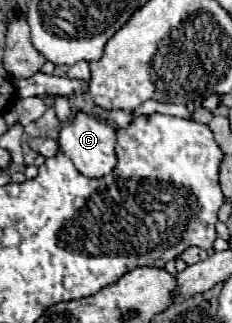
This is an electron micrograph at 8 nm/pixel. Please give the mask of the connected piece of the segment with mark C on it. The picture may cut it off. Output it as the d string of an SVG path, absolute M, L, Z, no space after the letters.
M79 111L69 125L65 125L59 133L59 147L61 153L65 153L77 167L79 173L83 173L85 177L103 177L107 173L113 171L113 167L117 165L117 157L115 157L115 143L117 143L117 127L105 121L99 121L99 117Z

